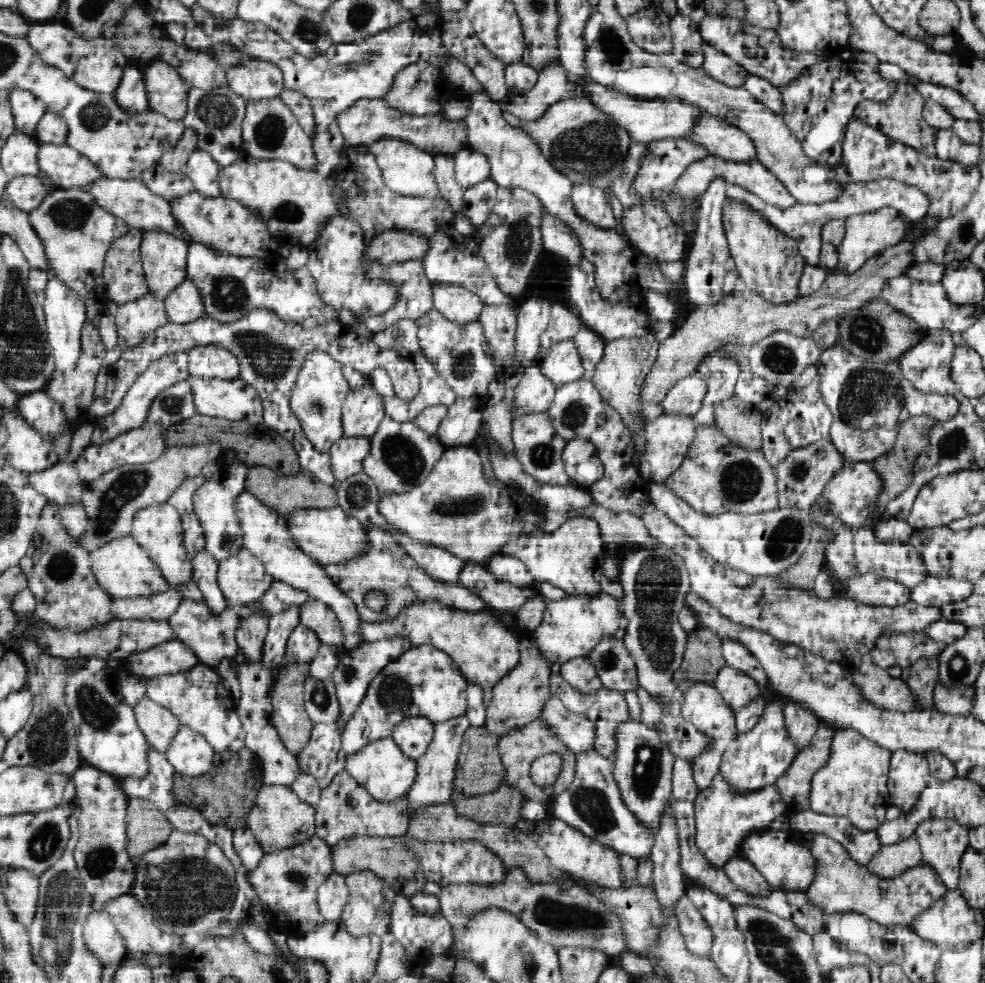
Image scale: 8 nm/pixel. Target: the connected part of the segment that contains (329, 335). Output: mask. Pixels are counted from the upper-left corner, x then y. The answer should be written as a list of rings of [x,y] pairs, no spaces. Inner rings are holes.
[[[255,309],[237,322],[220,323],[204,314],[188,325],[166,324],[146,335],[140,346],[125,349],[120,359],[108,368],[106,391],[102,397],[92,402],[88,414],[102,418],[114,413],[136,378],[139,378],[153,361],[170,353],[187,353],[196,347],[209,345],[216,345],[226,351],[231,350],[236,356],[240,364],[240,379],[247,382],[262,401],[263,423],[266,428],[276,430],[279,437],[290,441],[302,468],[308,469],[325,485],[333,485],[335,481],[329,469],[330,455],[314,449],[312,443],[305,438],[300,421],[289,405],[291,389],[297,381],[301,366],[304,366],[305,356],[310,351],[326,351],[338,363],[352,366],[364,376],[368,376],[377,368],[384,369],[393,383],[395,395],[404,402],[412,402],[420,388],[420,377],[416,373],[415,363],[404,359],[396,350],[380,349],[372,337],[356,336],[353,326],[327,324],[304,330],[301,325],[280,321],[270,310]]]

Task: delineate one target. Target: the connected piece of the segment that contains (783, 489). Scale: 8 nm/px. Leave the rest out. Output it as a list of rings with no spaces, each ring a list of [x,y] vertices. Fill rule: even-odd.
[[[829,439],[791,450],[774,468],[778,487],[777,506],[809,509],[812,500],[820,498],[825,483],[845,462],[845,458],[836,451]]]

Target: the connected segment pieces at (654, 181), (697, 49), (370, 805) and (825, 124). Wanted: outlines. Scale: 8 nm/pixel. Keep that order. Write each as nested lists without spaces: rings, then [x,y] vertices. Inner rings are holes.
[[[684,137],[675,139],[655,140],[647,143],[647,151],[639,162],[637,175],[634,177],[632,188],[635,196],[639,198],[648,198],[652,192],[658,192],[662,188],[671,188],[676,179],[686,170],[686,167],[697,159],[703,159],[710,155],[702,149],[700,145],[694,145]]]
[[[679,12],[670,17],[669,25],[672,33],[670,55],[692,68],[700,68],[703,65],[704,53],[698,25]]]
[[[343,771],[335,776],[328,788],[321,790],[320,801],[315,807],[315,836],[330,848],[356,836],[402,837],[407,835],[411,816],[407,796],[394,802],[379,802]]]
[[[824,60],[809,66],[779,89],[784,100],[780,115],[800,141],[806,156],[820,164],[833,166],[842,163],[845,125],[854,117],[856,106],[864,100],[878,103],[888,101],[896,94],[897,85],[882,76],[876,66],[856,60],[836,66]]]

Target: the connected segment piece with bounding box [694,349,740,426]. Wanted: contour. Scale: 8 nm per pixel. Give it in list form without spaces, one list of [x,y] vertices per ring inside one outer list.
[[[717,349],[709,352],[697,372],[707,384],[707,393],[694,420],[700,426],[716,426],[714,405],[735,394],[735,384],[740,374],[738,363],[728,357],[728,352]]]

